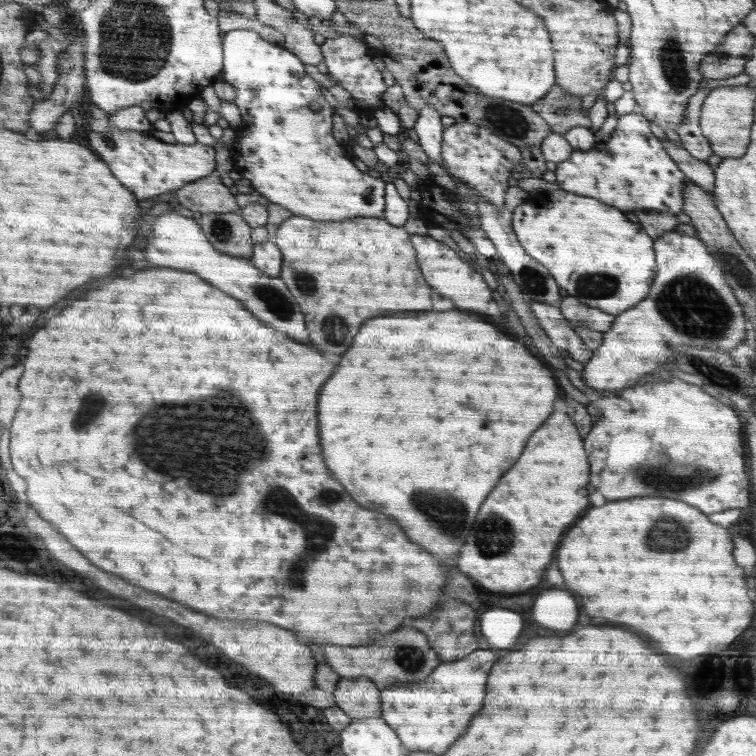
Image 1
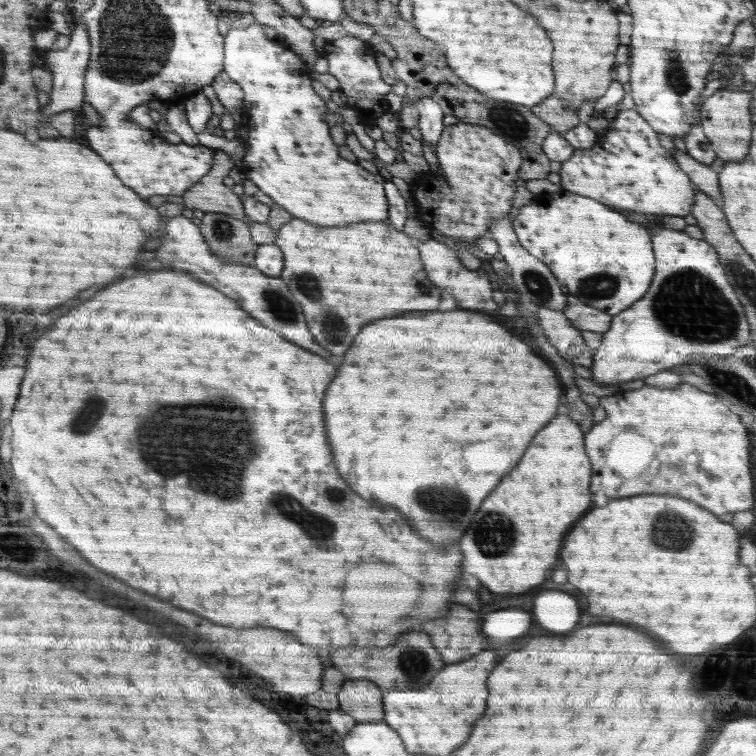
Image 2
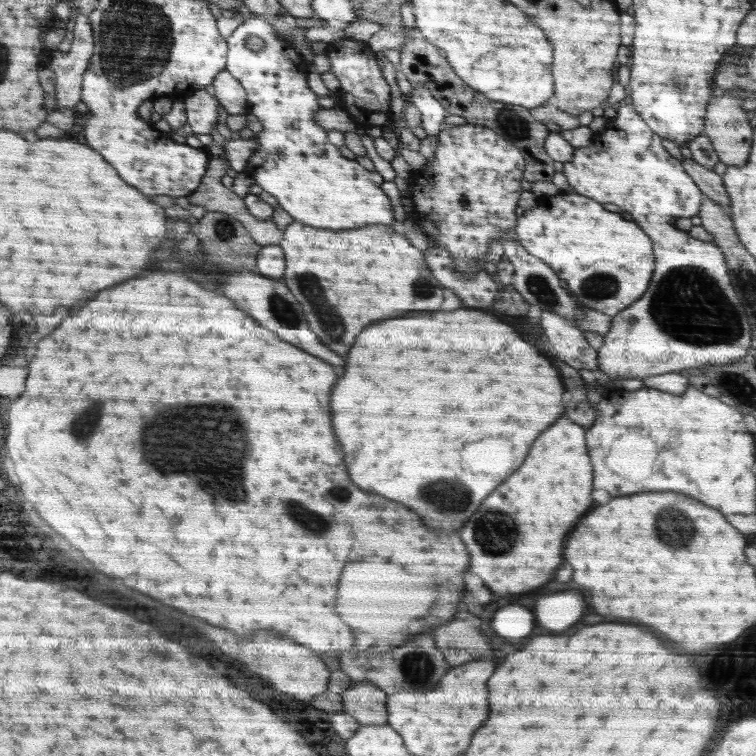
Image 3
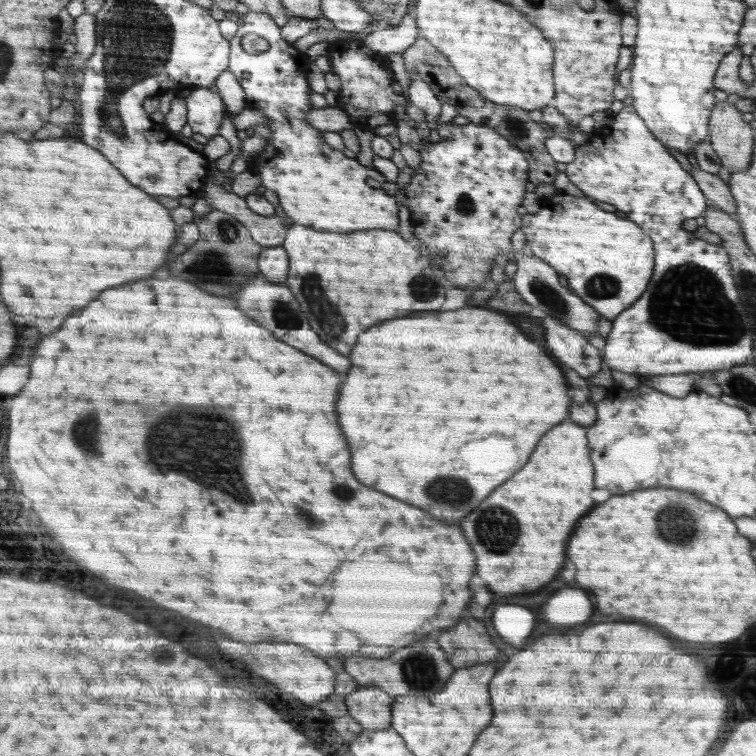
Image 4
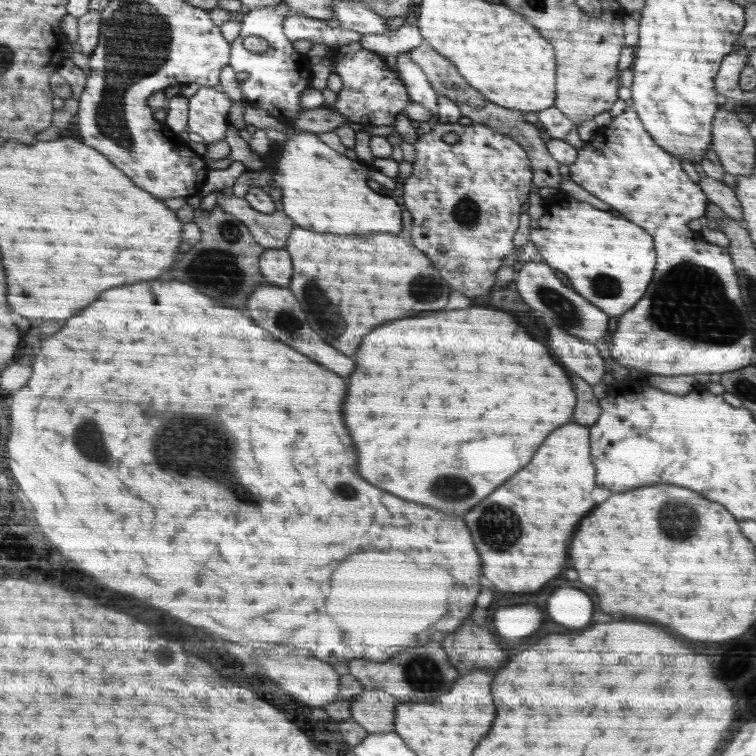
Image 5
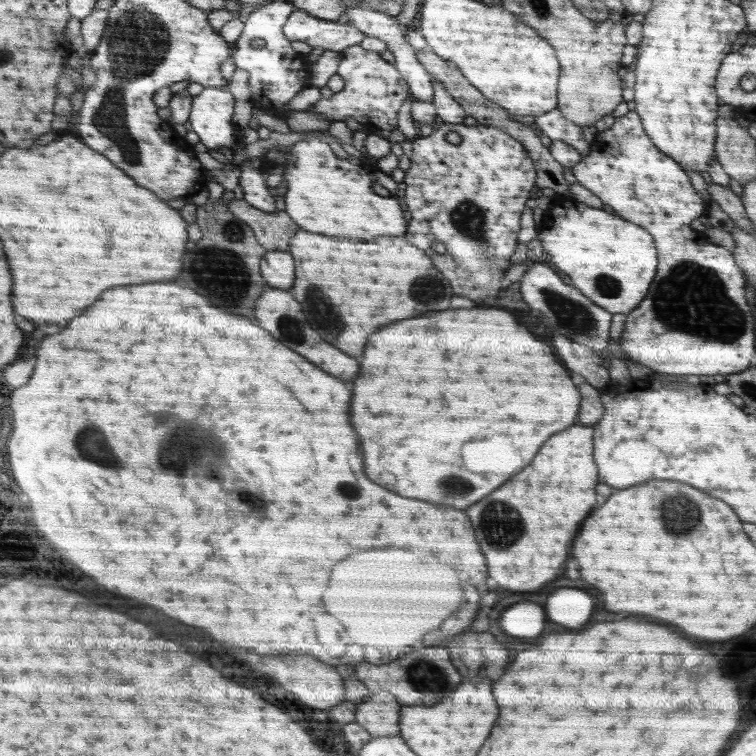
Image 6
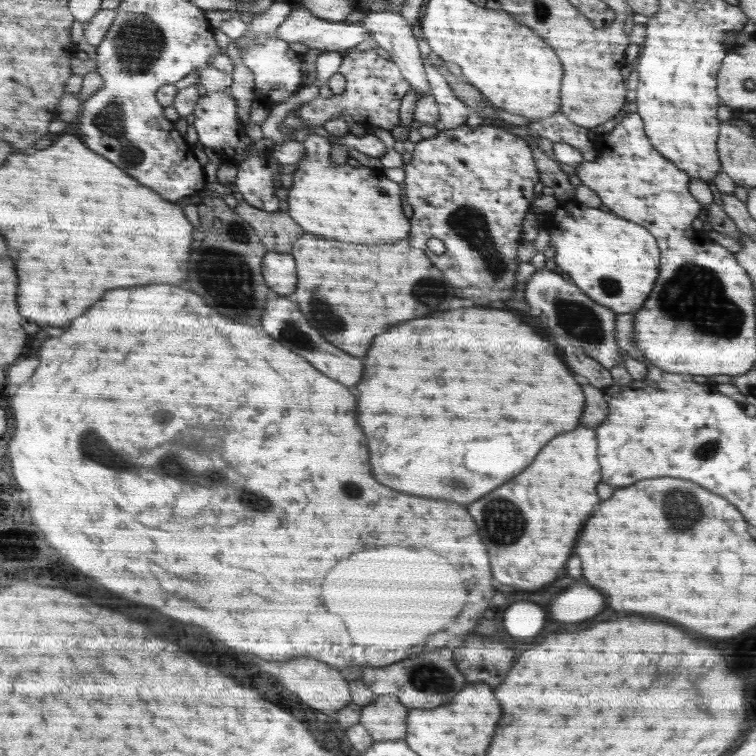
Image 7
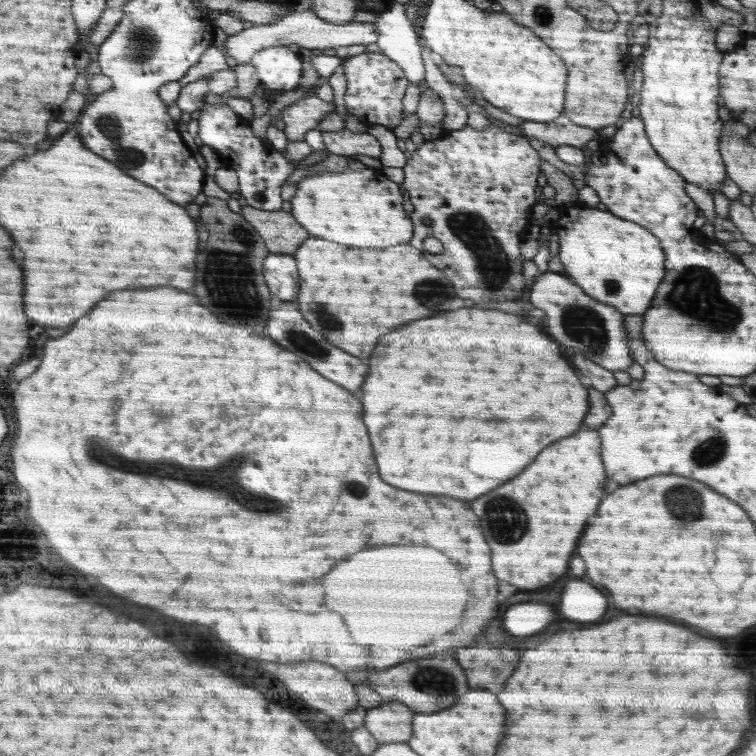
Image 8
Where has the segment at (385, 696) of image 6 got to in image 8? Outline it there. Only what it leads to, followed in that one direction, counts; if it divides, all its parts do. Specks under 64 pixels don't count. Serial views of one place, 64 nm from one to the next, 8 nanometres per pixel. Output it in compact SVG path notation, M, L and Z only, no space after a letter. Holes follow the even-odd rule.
M383 701L376 708L368 708L365 727L379 744L404 742L411 739L415 712L400 702Z

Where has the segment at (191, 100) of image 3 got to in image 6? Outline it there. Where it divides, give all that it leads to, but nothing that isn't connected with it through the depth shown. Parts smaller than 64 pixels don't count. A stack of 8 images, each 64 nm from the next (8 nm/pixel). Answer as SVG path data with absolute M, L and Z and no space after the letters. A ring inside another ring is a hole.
M204 87L192 99L189 112L190 128L208 148L230 147L240 140L233 122L234 97L230 91Z

